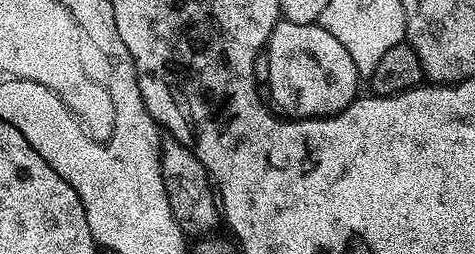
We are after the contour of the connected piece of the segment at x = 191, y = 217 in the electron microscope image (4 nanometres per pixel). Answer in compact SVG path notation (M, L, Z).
M166 134L161 140L161 172L163 173L163 189L167 189L167 205L171 205L171 217L179 225L179 229L186 237L204 237L212 235L222 226L221 205L217 198L213 180L205 171L205 166L183 145L175 136Z

